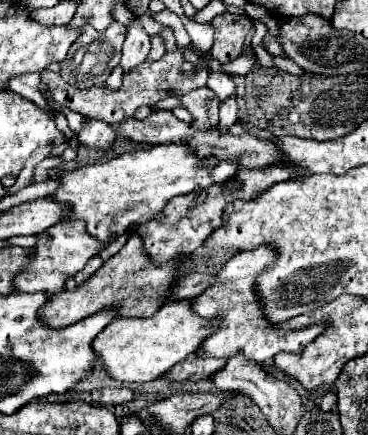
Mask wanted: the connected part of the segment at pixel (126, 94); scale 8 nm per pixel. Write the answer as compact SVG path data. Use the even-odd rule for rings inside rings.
M175 50L175 52L167 52L161 60L157 62L143 62L143 66L135 68L131 74L127 74L123 78L123 86L119 90L107 90L105 86L93 86L93 88L87 88L87 90L73 90L73 86L67 86L67 82L63 82L63 78L59 78L59 73L51 72L51 70L43 70L41 72L41 84L47 86L47 90L51 92L51 100L61 104L61 106L67 106L69 110L73 112L79 112L83 116L89 116L89 118L97 118L97 120L103 120L107 124L119 124L121 120L125 118L131 118L135 114L135 110L143 104L147 106L153 106L157 100L161 98L167 98L167 96L181 96L181 94L187 94L189 90L195 90L199 86L205 86L207 84L207 68L205 66L195 66L195 74L191 76L185 76L181 74L181 64L185 62L183 58L183 52L181 50Z

